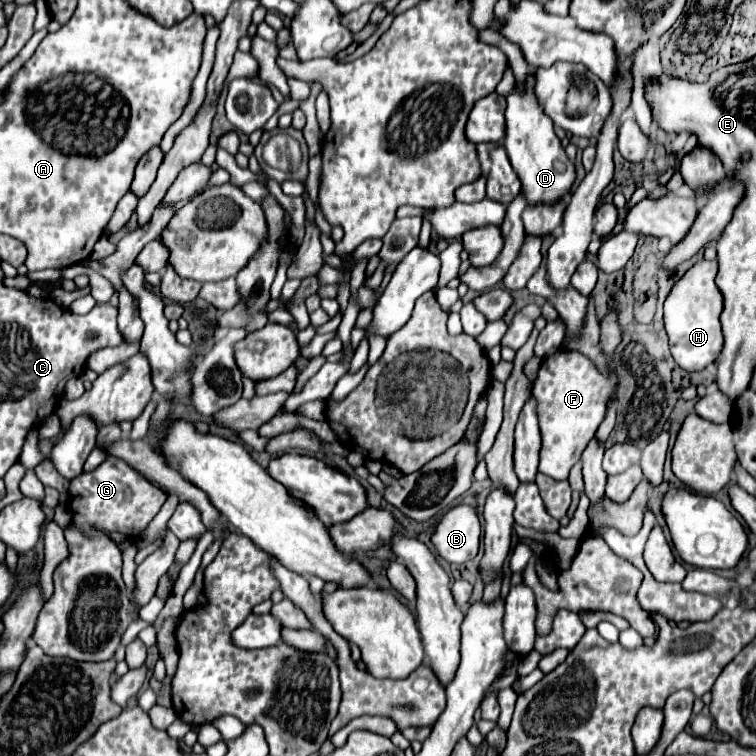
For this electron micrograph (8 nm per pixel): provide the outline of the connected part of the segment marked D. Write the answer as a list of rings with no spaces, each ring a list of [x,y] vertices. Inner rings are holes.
[[[528,77],[528,89],[526,93],[520,95],[520,91],[514,87],[512,93],[506,97],[508,107],[506,107],[506,137],[504,137],[504,149],[510,157],[512,167],[516,169],[520,181],[522,181],[522,191],[528,199],[530,205],[536,203],[552,203],[558,197],[566,195],[576,179],[574,165],[568,161],[560,139],[554,133],[554,125],[550,117],[542,111],[542,107],[536,101],[534,95],[534,77]]]

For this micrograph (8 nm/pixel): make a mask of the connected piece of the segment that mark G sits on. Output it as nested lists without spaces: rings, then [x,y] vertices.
[[[108,457],[98,469],[74,477],[68,493],[72,523],[64,529],[64,537],[70,555],[54,571],[54,593],[38,615],[32,639],[52,657],[106,661],[112,659],[130,623],[128,591],[120,575],[122,551],[110,535],[122,533],[136,539],[164,505],[166,493],[116,457]]]

